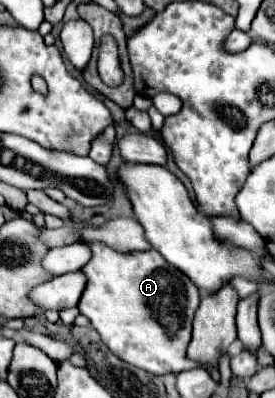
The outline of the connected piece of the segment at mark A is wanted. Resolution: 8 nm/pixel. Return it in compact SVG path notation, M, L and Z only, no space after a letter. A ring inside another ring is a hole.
M90 242L90 248L92 260L82 268L88 284L78 308L102 336L102 342L118 358L150 374L178 374L198 368L198 362L186 358L190 324L200 304L200 290L194 282L174 270L154 248L130 254L120 254L102 242Z

